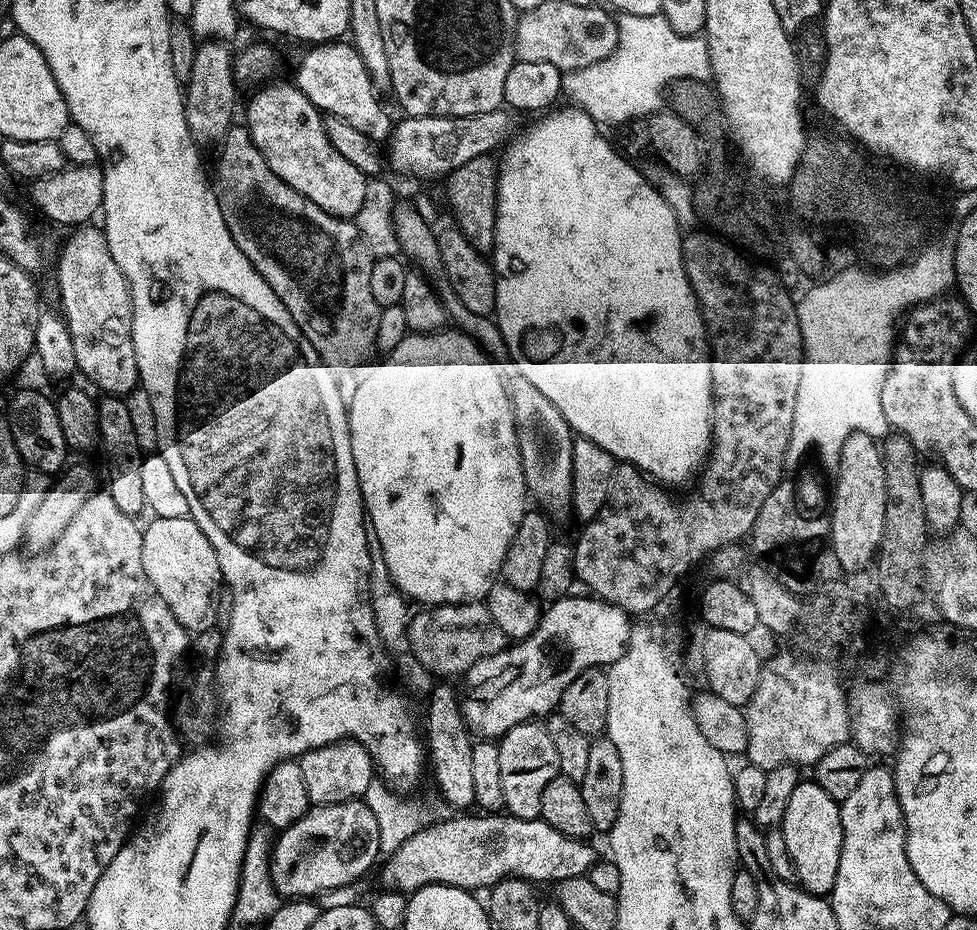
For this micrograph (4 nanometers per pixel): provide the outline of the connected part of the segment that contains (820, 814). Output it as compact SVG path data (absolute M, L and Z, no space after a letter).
M802 782L794 794L790 794L782 827L799 887L813 896L827 897L834 886L834 878L838 878L838 862L842 854L840 804L816 783Z

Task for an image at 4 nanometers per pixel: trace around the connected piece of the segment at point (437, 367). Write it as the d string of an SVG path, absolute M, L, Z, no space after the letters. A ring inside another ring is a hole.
M436 334L431 337L432 345L429 346L428 352L433 356L433 360L396 360L388 358L385 364L380 364L364 381L360 384L360 389L356 392L356 397L350 400L348 408L348 433L352 435L352 457L354 458L354 466L356 467L356 477L360 483L360 497L364 499L364 511L366 513L367 523L370 530L374 534L378 534L378 542L382 546L382 554L386 558L386 566L390 570L390 578L400 587L401 592L408 597L409 601L416 602L421 600L424 606L439 606L441 604L471 604L480 602L487 597L497 583L498 577L501 575L504 567L504 559L506 558L506 550L510 546L510 542L514 538L514 530L518 530L518 526L522 522L526 511L526 489L524 487L524 471L522 470L522 462L520 461L520 451L518 450L518 438L516 437L516 423L514 422L514 410L510 406L510 398L508 397L508 389L506 387L505 377L500 377L500 372L491 364L493 361L488 358L481 358L482 353L473 344L467 336L463 334L455 334L456 336L444 336L445 334Z

